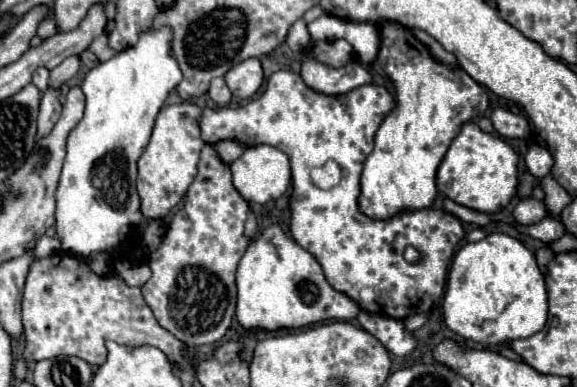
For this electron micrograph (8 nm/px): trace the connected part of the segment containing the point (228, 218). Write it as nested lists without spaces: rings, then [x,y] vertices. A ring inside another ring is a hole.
[[[207,144],[183,208],[173,214],[161,246],[149,256],[153,276],[141,288],[147,306],[167,332],[187,346],[215,344],[225,336],[237,302],[235,270],[255,232],[257,220],[249,202],[235,190],[229,166]]]

